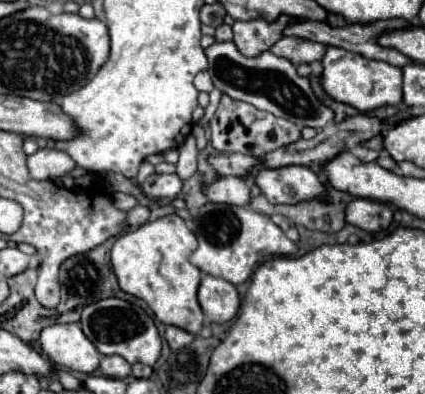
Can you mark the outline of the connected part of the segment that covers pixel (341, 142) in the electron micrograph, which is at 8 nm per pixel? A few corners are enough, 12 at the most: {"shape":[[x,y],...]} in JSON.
{"shape":[[355,115],[329,123],[313,139],[263,155],[271,169],[319,167],[385,131],[387,123]]}

